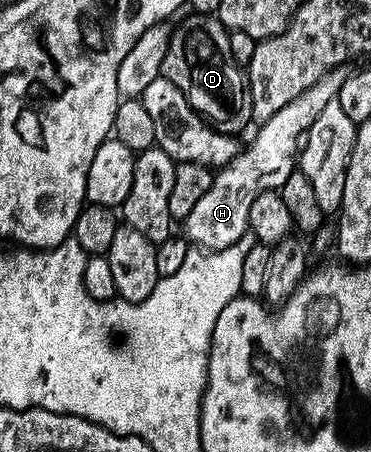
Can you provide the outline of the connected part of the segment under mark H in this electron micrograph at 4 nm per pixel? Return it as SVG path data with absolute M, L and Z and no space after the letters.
M339 68L316 80L316 84L308 88L308 92L296 96L292 104L284 104L284 108L280 108L280 112L276 112L272 120L261 123L250 146L243 145L238 155L215 173L212 188L204 192L203 198L192 207L192 212L188 212L184 219L185 237L195 247L203 250L223 250L236 244L247 234L252 204L264 192L281 191L284 180L292 176L300 158L297 148L300 133L310 129L316 116L320 116L320 111L324 109L324 104L337 99L340 84L344 84L346 76L347 71Z

